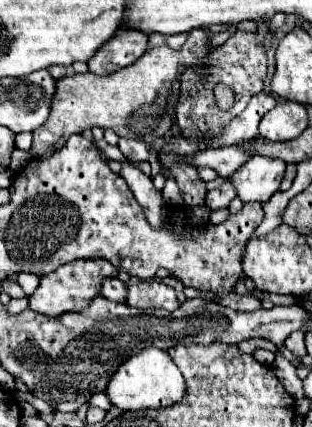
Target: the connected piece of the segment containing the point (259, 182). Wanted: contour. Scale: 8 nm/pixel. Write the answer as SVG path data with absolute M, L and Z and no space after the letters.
M252 156L246 164L242 164L232 176L226 179L218 177L207 182L207 191L221 186L225 180L231 180L238 190L242 202L268 202L274 192L280 190L280 182L284 176L286 164L282 160L272 160L264 156Z

